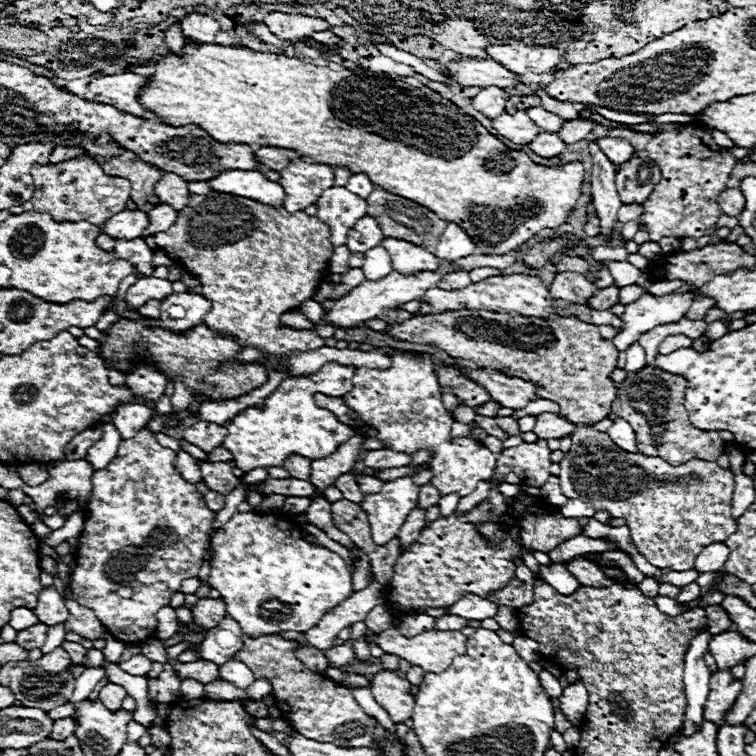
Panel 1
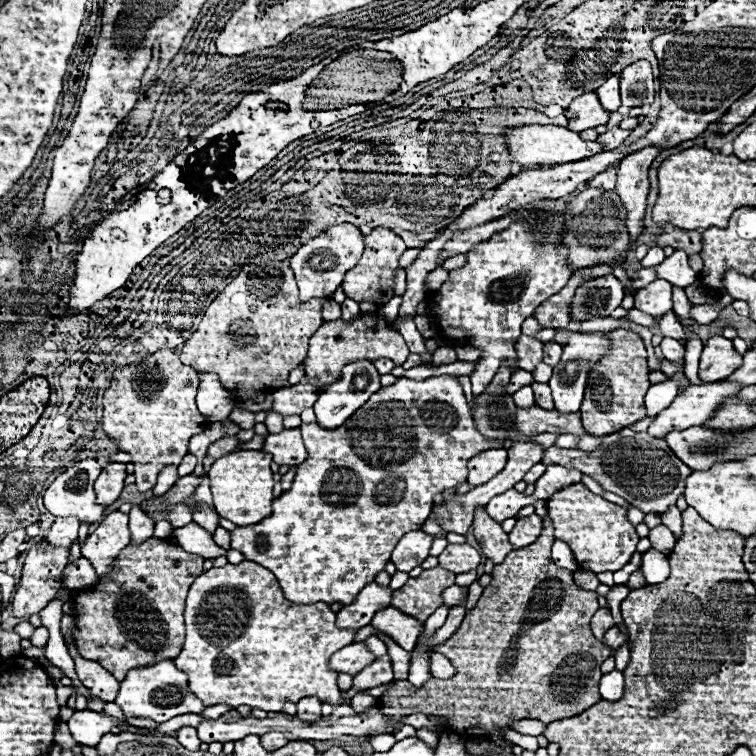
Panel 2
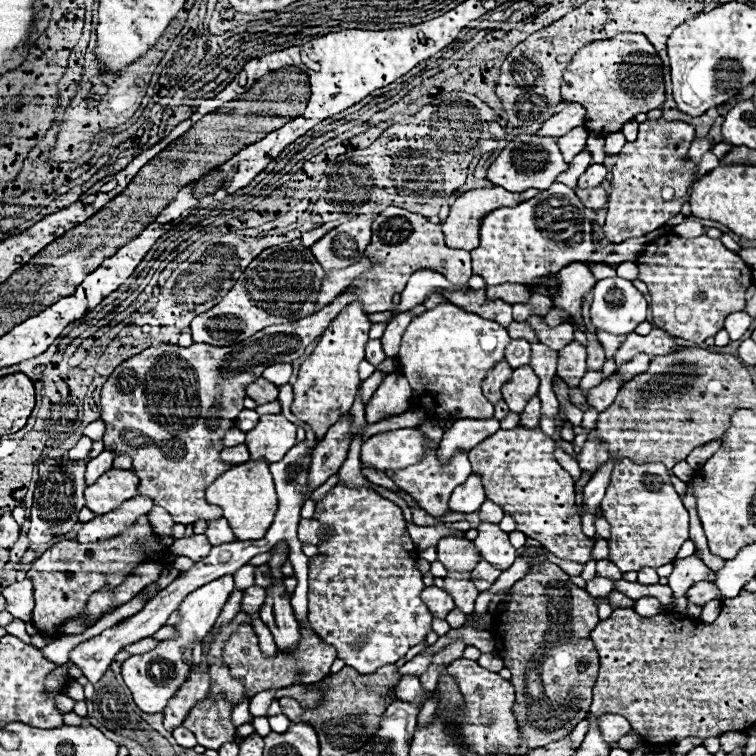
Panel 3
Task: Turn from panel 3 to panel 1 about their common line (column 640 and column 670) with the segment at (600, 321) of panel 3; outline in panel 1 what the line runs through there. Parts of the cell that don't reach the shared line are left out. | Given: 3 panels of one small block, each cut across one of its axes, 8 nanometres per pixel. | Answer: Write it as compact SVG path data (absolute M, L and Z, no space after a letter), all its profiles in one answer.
M672 292L662 298L654 298L652 294L644 294L642 298L625 305L621 318L624 330L618 332L613 338L613 344L622 352L632 342L638 340L638 334L652 330L658 324L678 322L690 308L692 296Z

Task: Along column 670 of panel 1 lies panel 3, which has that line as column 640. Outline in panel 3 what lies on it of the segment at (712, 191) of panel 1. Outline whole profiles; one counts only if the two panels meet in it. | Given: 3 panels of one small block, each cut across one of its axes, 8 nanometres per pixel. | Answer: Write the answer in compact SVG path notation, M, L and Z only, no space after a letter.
M646 120L640 124L638 138L626 142L612 168L612 186L608 194L608 216L602 226L606 238L620 244L628 238L640 238L656 228L662 228L680 212L682 196L696 180L698 166L688 160L694 128L682 120Z

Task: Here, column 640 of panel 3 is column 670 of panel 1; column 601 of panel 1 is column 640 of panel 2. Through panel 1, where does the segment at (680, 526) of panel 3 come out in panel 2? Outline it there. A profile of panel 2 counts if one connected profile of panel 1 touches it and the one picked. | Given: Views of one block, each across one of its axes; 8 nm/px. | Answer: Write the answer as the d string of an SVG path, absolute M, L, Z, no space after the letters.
M630 428L618 430L602 438L602 444L594 452L580 452L580 450L566 450L550 446L544 450L542 456L544 466L566 466L580 470L582 474L594 478L604 490L614 492L626 498L632 506L642 510L644 514L650 512L666 512L670 504L676 504L678 496L684 492L684 482L690 476L690 468L680 462L674 452L666 446L664 440L650 438L646 432L634 432Z

